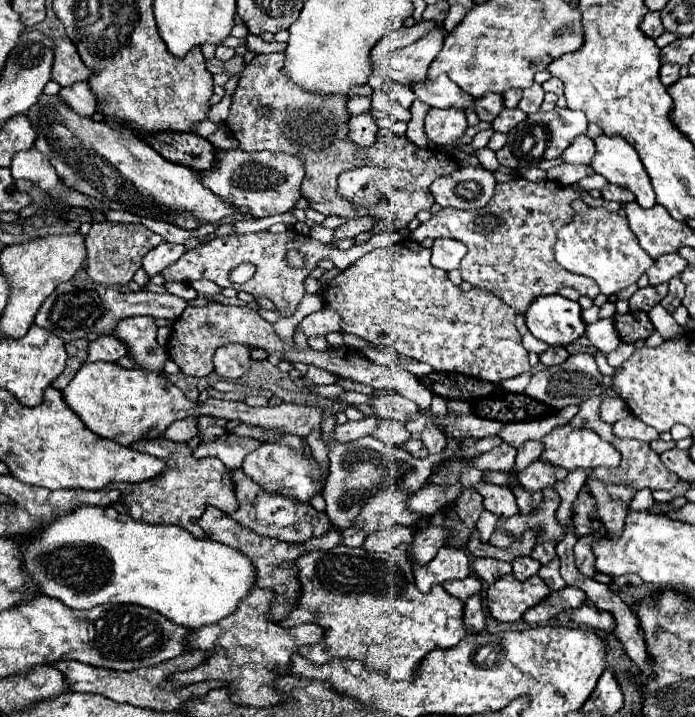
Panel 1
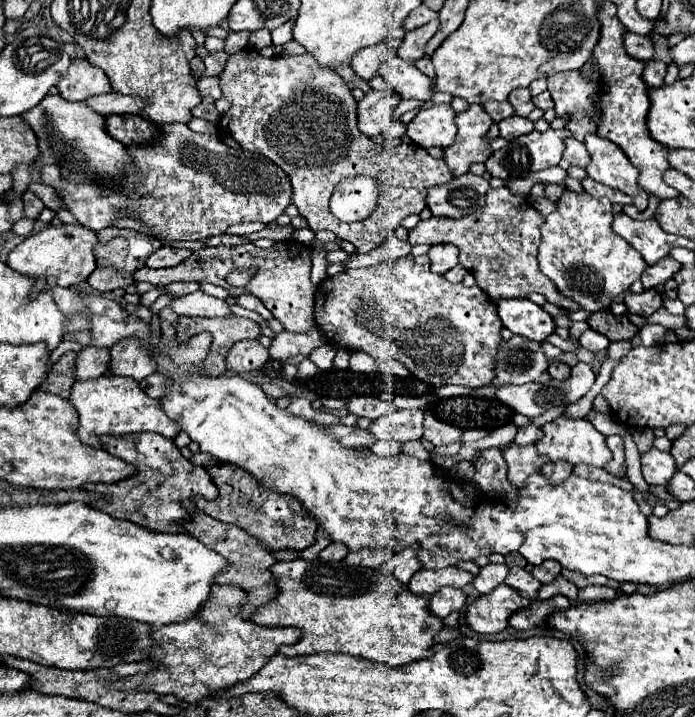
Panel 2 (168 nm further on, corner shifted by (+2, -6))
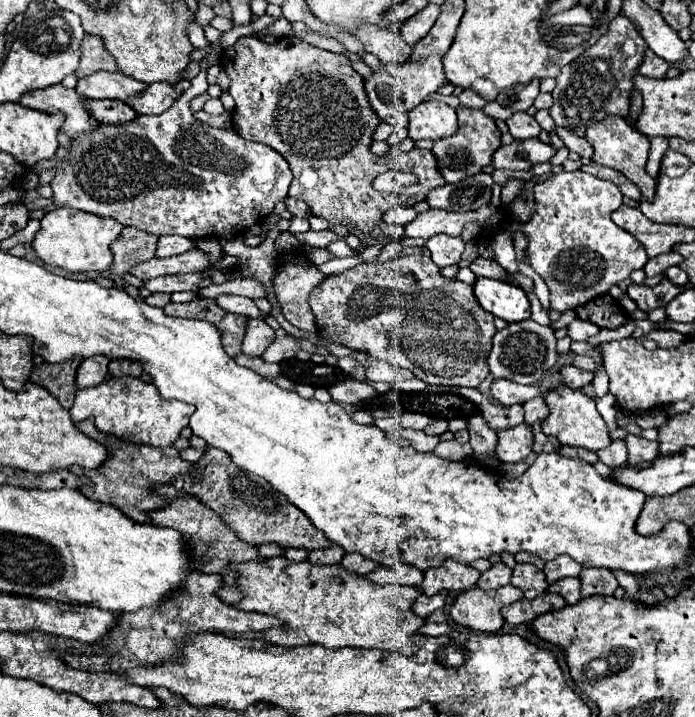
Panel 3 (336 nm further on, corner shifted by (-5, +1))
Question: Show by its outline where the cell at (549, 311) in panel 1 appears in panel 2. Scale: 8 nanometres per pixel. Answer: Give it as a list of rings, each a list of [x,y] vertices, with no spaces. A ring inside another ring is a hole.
[[[506,299],[496,301],[496,305],[504,327],[510,329],[514,335],[522,335],[542,343],[556,329],[552,315],[530,299]]]

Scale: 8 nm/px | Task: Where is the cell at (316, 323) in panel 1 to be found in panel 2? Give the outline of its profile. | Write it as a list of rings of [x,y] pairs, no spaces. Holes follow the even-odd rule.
[[[318,327],[308,329],[306,333],[290,333],[290,331],[282,331],[270,347],[270,359],[282,361],[286,357],[292,355],[304,355],[308,357],[308,353],[320,345],[324,345],[326,339],[322,335],[322,331]]]

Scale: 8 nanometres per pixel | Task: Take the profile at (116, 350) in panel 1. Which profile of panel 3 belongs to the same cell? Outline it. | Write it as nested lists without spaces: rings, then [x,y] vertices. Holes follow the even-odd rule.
[[[91,356],[83,360],[77,370],[77,380],[75,380],[77,390],[101,384],[107,378],[107,366],[109,366],[109,358],[103,356]]]

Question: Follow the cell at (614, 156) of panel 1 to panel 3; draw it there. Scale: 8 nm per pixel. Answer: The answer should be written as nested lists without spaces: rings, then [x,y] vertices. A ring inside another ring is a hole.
[[[607,116],[605,120],[601,120],[599,124],[593,124],[591,128],[585,130],[585,140],[593,146],[595,154],[593,154],[593,162],[601,164],[601,166],[611,166],[615,170],[621,170],[621,174],[625,174],[631,182],[635,182],[641,190],[641,194],[647,200],[653,200],[655,196],[655,178],[651,178],[647,174],[646,163],[650,148],[649,137],[641,134],[636,128],[631,126],[625,120],[621,120],[619,116]]]

